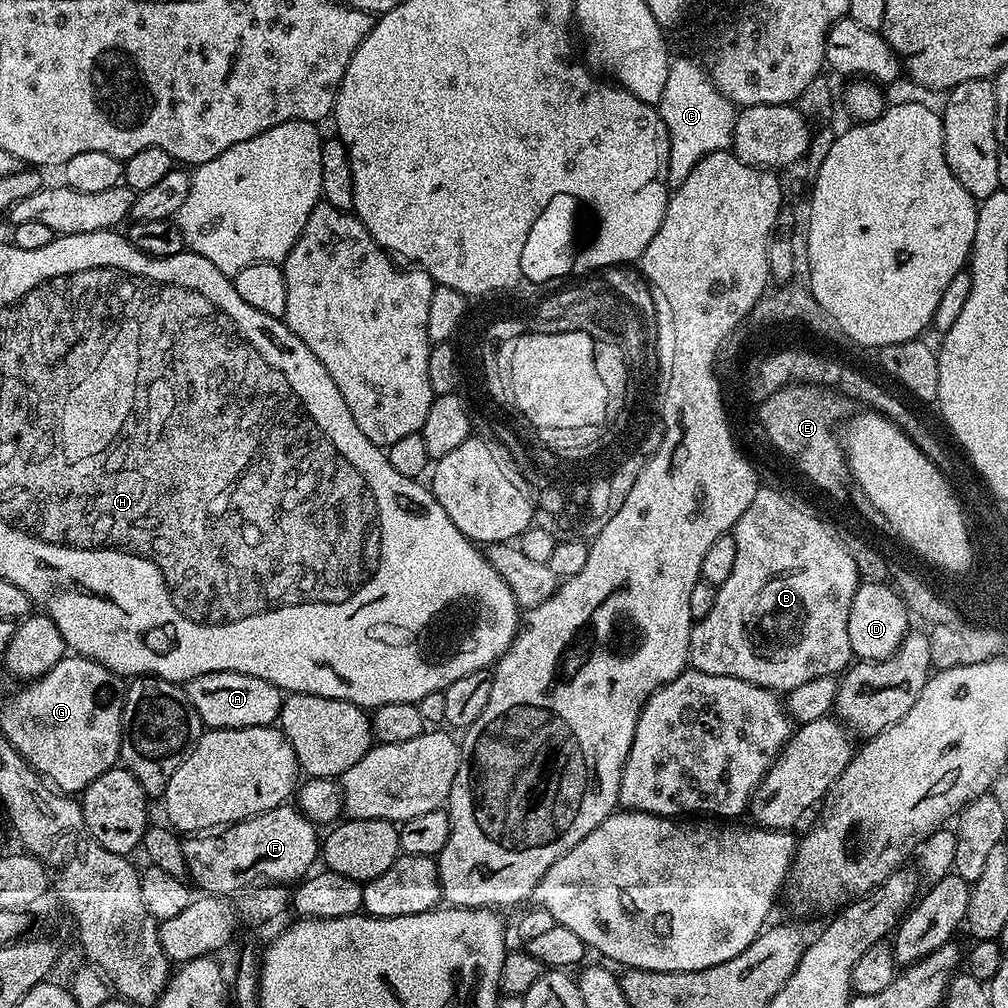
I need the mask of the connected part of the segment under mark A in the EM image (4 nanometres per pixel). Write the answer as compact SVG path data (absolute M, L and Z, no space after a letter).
M211 672L187 681L188 701L200 716L205 729L213 728L266 728L280 718L281 689L268 680L241 672Z

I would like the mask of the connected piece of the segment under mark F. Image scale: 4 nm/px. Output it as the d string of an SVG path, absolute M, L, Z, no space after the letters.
M285 802L257 816L251 816L236 824L221 827L215 834L189 835L182 844L185 864L188 867L188 876L193 885L196 883L200 887L201 893L225 898L235 897L237 894L257 886L266 884L287 885L288 880L292 880L291 882L299 881L309 875L310 869L313 867L311 864L315 860L317 863L318 836L316 840L316 832L318 832L317 825L307 820L300 813L299 808Z

